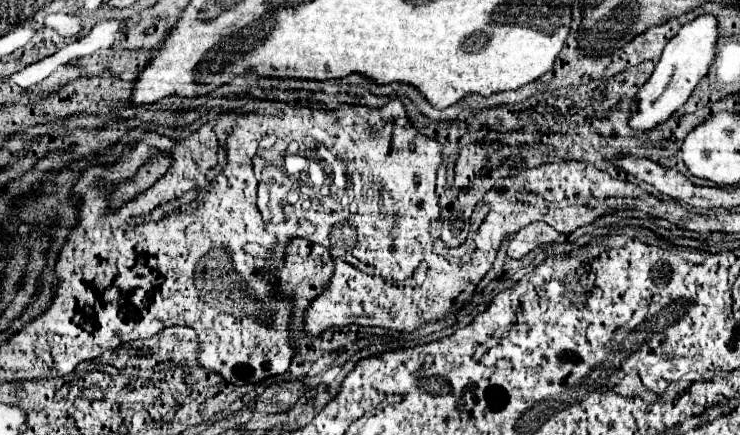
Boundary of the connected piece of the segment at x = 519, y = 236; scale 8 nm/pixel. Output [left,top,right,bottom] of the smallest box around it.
[508,222,558,258]

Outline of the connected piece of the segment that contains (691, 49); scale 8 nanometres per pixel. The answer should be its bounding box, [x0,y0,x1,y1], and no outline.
[630,16,720,130]

